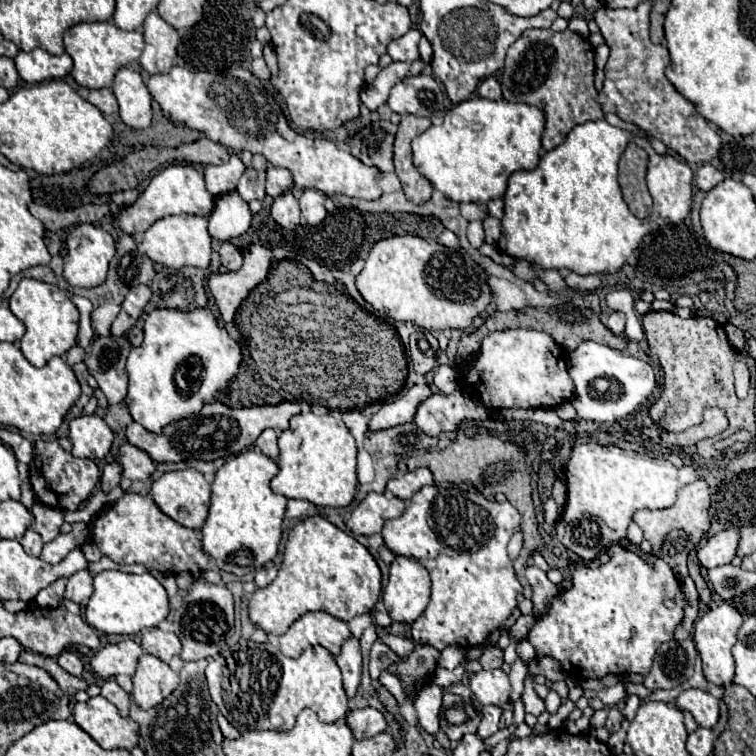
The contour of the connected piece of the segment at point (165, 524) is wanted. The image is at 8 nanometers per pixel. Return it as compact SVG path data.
M130 493L112 505L108 505L92 523L92 541L98 545L100 553L110 557L120 565L140 563L148 569L158 569L162 573L182 573L188 571L200 577L208 565L208 555L202 551L202 541L194 529L182 527L164 515L150 497Z

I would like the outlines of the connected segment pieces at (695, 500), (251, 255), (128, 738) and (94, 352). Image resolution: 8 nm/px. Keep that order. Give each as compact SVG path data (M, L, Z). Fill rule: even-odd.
M698 479L678 491L678 501L672 507L658 509L658 511L642 509L634 513L634 523L642 529L644 539L652 543L652 553L664 559L674 569L678 579L688 575L688 569L686 569L688 553L700 543L700 539L710 529L708 507L710 507L710 489L704 479Z
M250 245L244 249L244 265L238 271L226 271L210 275L208 289L216 301L220 317L230 323L238 305L246 295L266 279L272 263L272 251L262 245Z
M102 695L74 705L74 723L82 727L102 749L126 749L138 745L138 723L122 717Z
M96 335L90 345L90 351L86 353L84 363L90 375L98 381L100 389L106 393L110 405L120 403L126 397L128 379L124 365L130 349L132 345L124 335Z

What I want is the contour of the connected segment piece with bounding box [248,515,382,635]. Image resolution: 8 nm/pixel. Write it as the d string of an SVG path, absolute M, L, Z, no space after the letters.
M314 515L290 531L282 567L268 587L254 591L248 603L248 617L256 627L272 635L286 633L298 617L310 611L326 611L350 621L354 615L370 613L380 597L380 585L382 575L370 551L328 519Z

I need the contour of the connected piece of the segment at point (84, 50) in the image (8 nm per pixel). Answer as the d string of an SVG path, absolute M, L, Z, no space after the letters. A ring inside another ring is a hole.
M76 23L64 33L66 53L72 57L72 79L86 89L112 87L114 75L120 67L136 63L142 53L142 33L140 31L122 31L114 23Z

